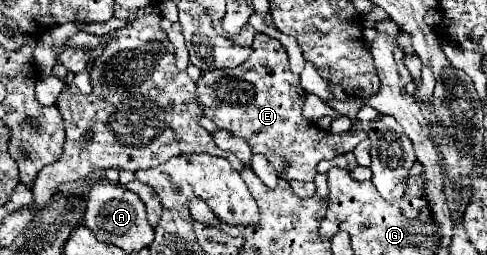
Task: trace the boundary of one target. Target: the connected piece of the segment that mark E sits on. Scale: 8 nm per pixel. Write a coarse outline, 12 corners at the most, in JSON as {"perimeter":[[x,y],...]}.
{"perimeter":[[254,37],[240,69],[202,73],[196,97],[286,181],[314,181],[362,129],[304,121],[280,41]]}

